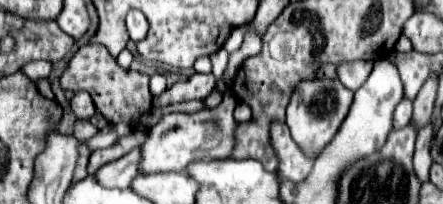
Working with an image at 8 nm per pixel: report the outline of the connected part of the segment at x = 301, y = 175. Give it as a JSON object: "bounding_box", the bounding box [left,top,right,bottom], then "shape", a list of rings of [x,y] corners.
{"bounding_box":[272,122,316,182],"shape":[[[274,122],[272,130],[272,144],[274,150],[280,158],[280,166],[278,166],[278,178],[288,178],[292,182],[304,182],[310,176],[310,170],[316,162],[316,156],[308,156],[290,136],[290,130],[286,124]]]}

